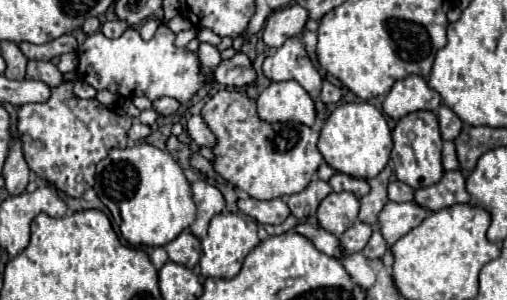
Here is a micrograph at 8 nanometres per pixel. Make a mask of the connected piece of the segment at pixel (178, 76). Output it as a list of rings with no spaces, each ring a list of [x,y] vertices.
[[[164,22],[158,26],[152,40],[142,40],[136,28],[126,28],[126,32],[114,40],[106,38],[102,32],[94,32],[80,46],[80,78],[96,90],[110,90],[122,98],[146,96],[150,100],[158,100],[170,96],[178,102],[186,102],[196,96],[202,86],[210,84],[214,76],[204,74],[200,70],[198,54],[178,48],[174,38],[176,34]]]

